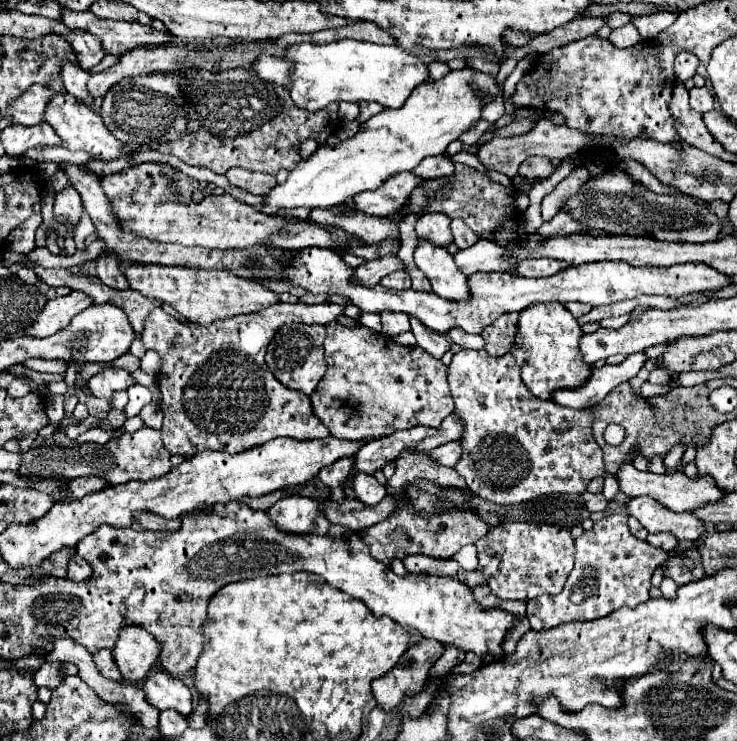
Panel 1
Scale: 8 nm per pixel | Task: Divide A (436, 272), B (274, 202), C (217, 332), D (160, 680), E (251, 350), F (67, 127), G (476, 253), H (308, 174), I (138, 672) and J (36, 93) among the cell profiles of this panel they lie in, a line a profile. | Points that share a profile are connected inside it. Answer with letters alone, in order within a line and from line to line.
A
B H
C E
D
F
G
I
J

